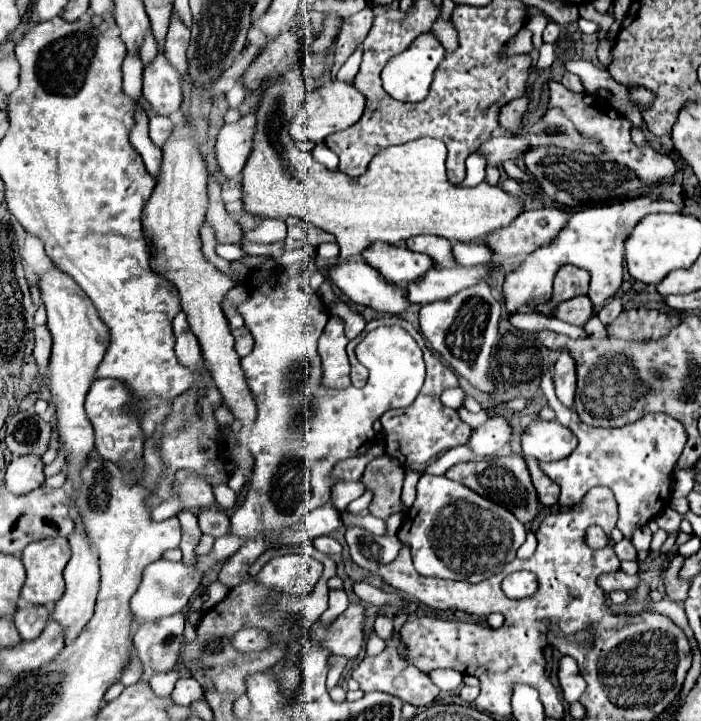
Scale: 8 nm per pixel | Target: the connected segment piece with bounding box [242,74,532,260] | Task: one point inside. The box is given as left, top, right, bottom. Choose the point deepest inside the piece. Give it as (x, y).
(405, 192)

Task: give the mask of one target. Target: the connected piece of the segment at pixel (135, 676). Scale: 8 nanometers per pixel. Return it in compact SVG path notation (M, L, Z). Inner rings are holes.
M132 656L132 662L130 662L130 666L128 666L128 670L122 674L122 684L124 686L134 686L138 680L140 680L140 676L142 676L142 670L140 670L140 660L136 658L136 656Z

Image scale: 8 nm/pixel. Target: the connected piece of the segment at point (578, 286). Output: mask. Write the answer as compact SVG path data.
M566 264L556 272L554 292L552 292L550 300L540 306L522 306L522 308L518 308L518 314L534 312L534 314L542 314L546 318L554 318L556 304L560 304L562 300L570 300L574 296L580 296L580 294L588 294L588 282L590 282L590 276L586 270L580 270L578 266Z

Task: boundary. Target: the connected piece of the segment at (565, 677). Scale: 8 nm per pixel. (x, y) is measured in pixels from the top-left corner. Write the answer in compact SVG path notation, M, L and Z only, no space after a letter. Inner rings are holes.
M562 656L560 662L558 662L558 682L560 682L560 688L562 688L564 700L568 704L576 702L586 690L586 682L580 676L576 660L570 658L570 656Z

